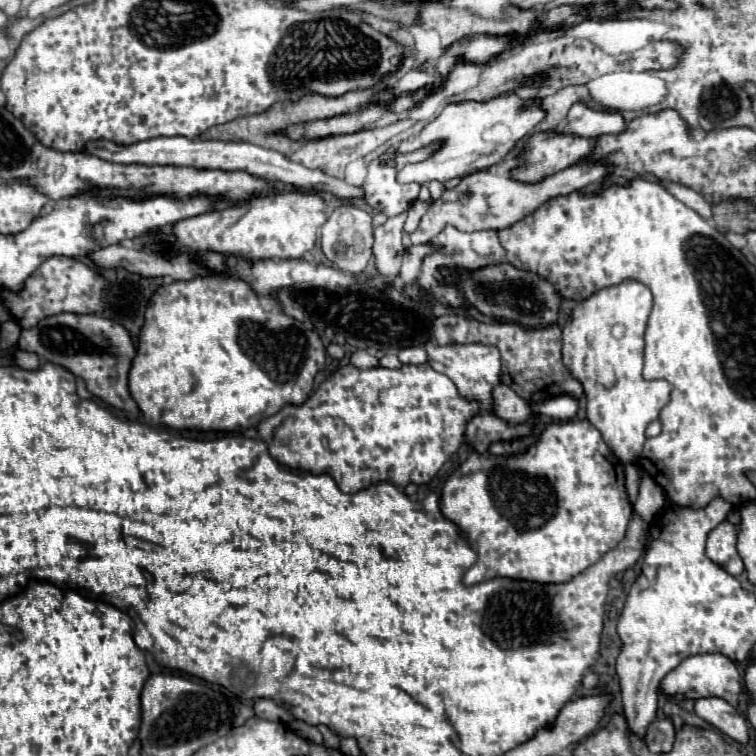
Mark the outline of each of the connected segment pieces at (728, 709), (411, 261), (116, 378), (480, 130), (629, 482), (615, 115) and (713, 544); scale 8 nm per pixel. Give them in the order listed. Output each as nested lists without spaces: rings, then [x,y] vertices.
[[[701,697],[695,701],[695,713],[711,723],[721,733],[729,735],[739,743],[749,741],[747,721],[721,697]]]
[[[413,245],[411,249],[407,249],[407,253],[403,255],[403,267],[401,267],[401,291],[405,293],[405,289],[417,279],[419,269],[421,269],[421,261],[425,255],[433,253],[435,249],[431,245]]]
[[[59,313],[47,317],[33,329],[21,331],[19,347],[23,351],[37,353],[43,363],[55,363],[63,369],[69,369],[75,377],[81,377],[85,381],[87,389],[95,397],[121,409],[129,419],[137,419],[139,409],[127,387],[129,369],[137,349],[131,341],[129,331],[121,323],[101,315]]]
[[[497,97],[485,103],[459,103],[459,105],[447,105],[443,109],[443,113],[429,123],[419,137],[415,137],[413,141],[403,141],[397,151],[407,153],[407,151],[415,151],[419,147],[425,147],[437,139],[443,139],[443,147],[433,153],[429,159],[415,163],[415,165],[405,165],[399,175],[397,181],[401,183],[429,183],[433,179],[445,183],[449,179],[455,177],[465,177],[477,171],[485,171],[487,167],[499,163],[513,147],[519,139],[523,139],[541,119],[545,117],[545,113],[539,109],[537,99],[519,99],[519,97]]]
[[[625,465],[625,487],[627,487],[627,497],[631,503],[637,499],[637,483],[639,483],[637,465]]]
[[[577,101],[567,115],[565,133],[581,135],[581,137],[601,137],[601,135],[617,135],[627,129],[627,123],[619,111],[603,111],[591,109],[585,103]]]
[[[729,521],[719,523],[707,539],[707,557],[731,575],[739,575],[743,571],[743,561],[737,553],[735,541],[737,531]]]

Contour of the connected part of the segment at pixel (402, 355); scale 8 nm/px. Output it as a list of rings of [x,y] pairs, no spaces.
[[[421,346],[407,347],[399,351],[399,361],[401,363],[411,363],[411,365],[421,365],[427,361],[427,353]]]

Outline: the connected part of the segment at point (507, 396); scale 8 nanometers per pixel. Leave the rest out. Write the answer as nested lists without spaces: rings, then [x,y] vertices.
[[[499,385],[495,389],[495,413],[509,423],[521,423],[529,417],[531,405],[517,397],[517,393],[513,393],[511,387]]]

